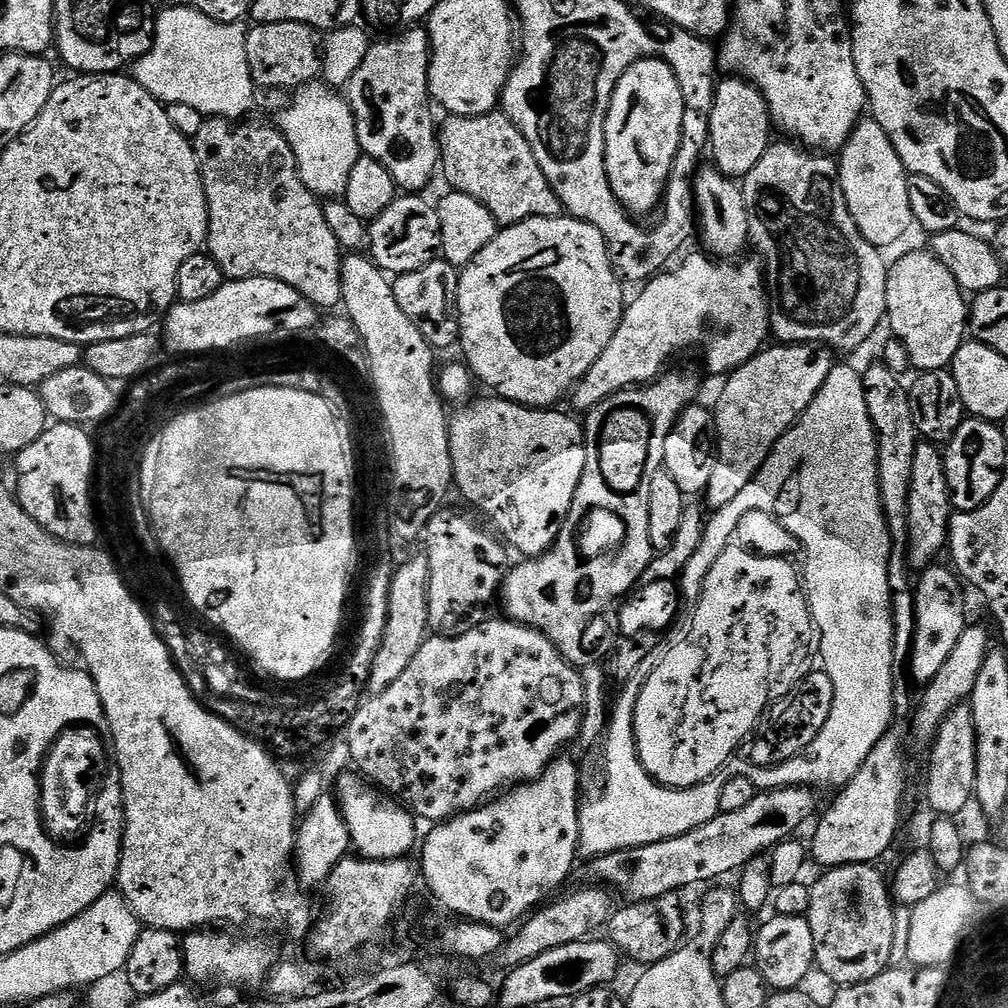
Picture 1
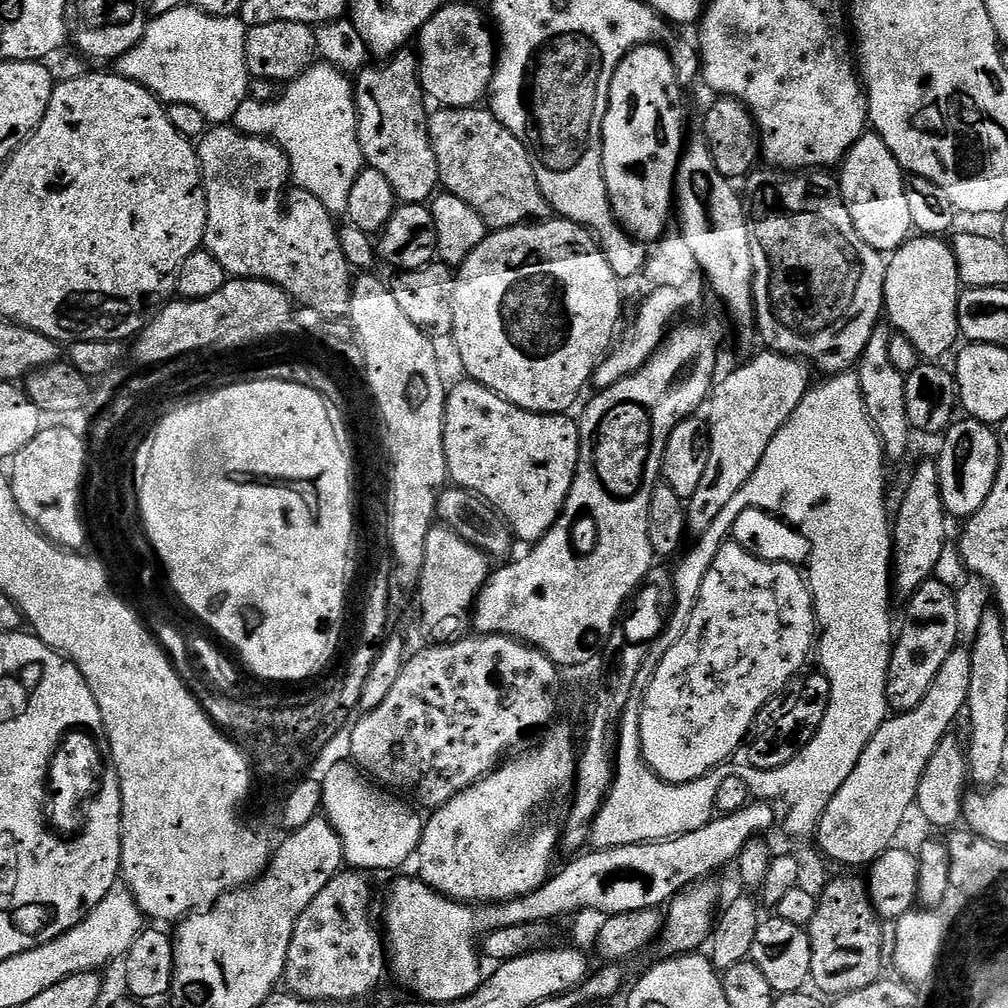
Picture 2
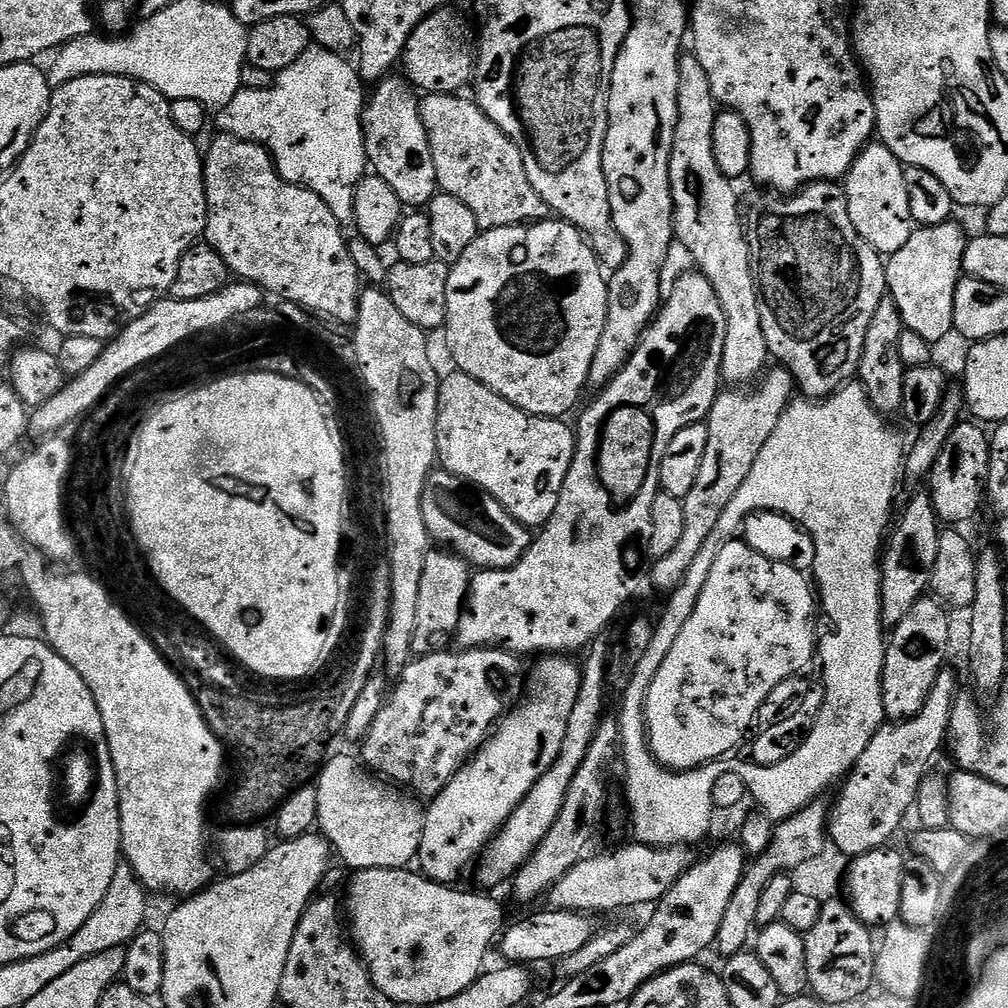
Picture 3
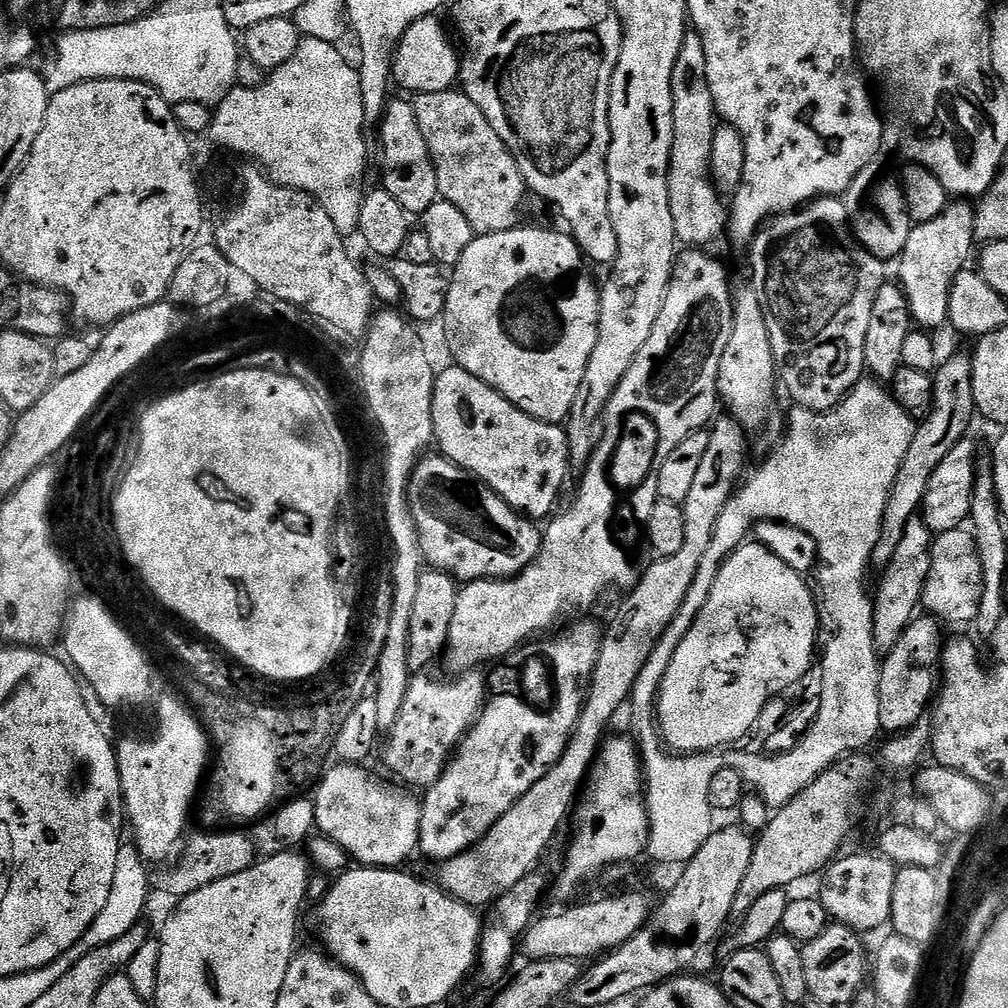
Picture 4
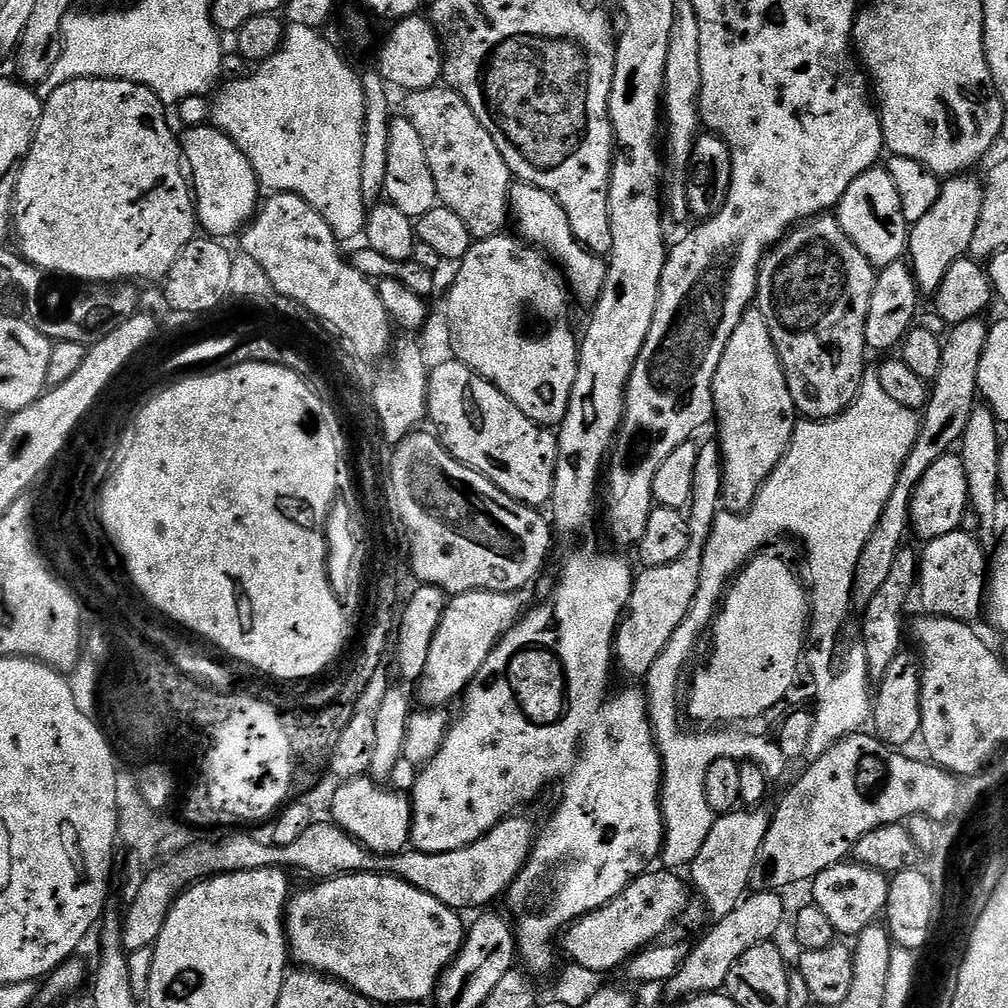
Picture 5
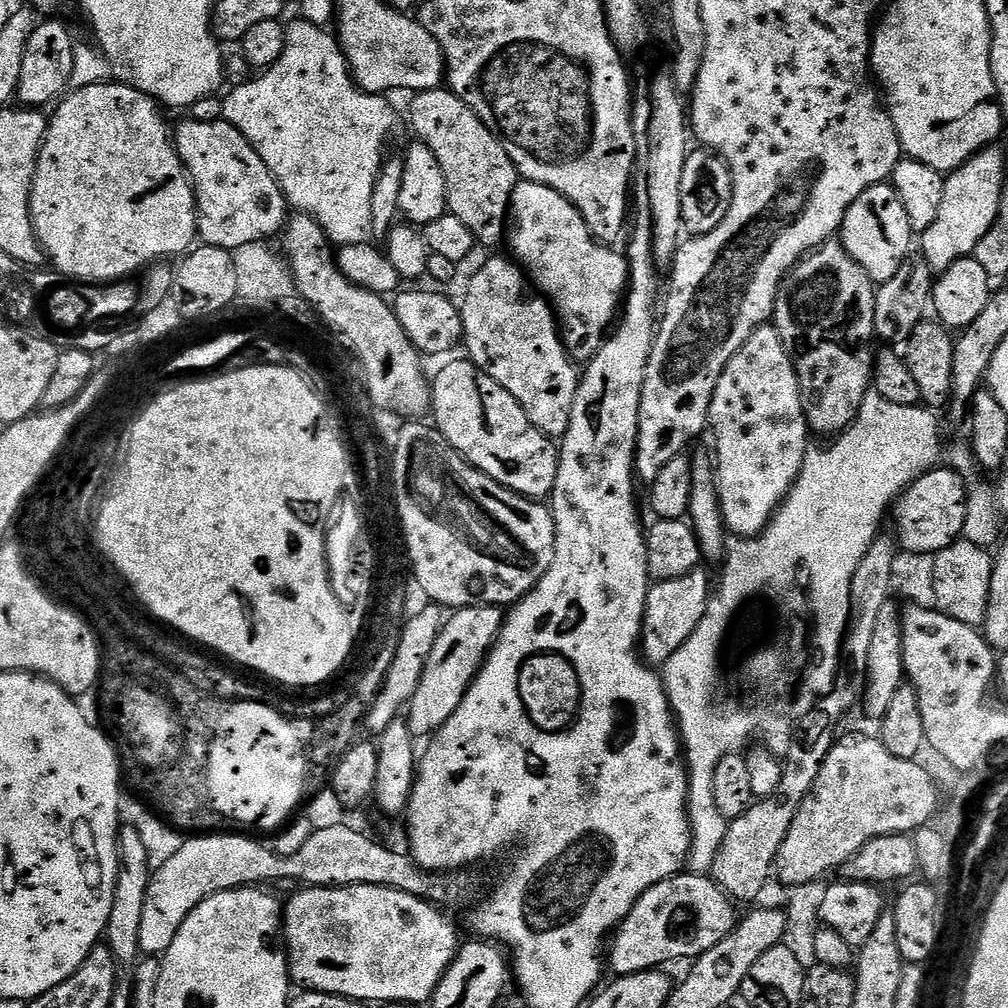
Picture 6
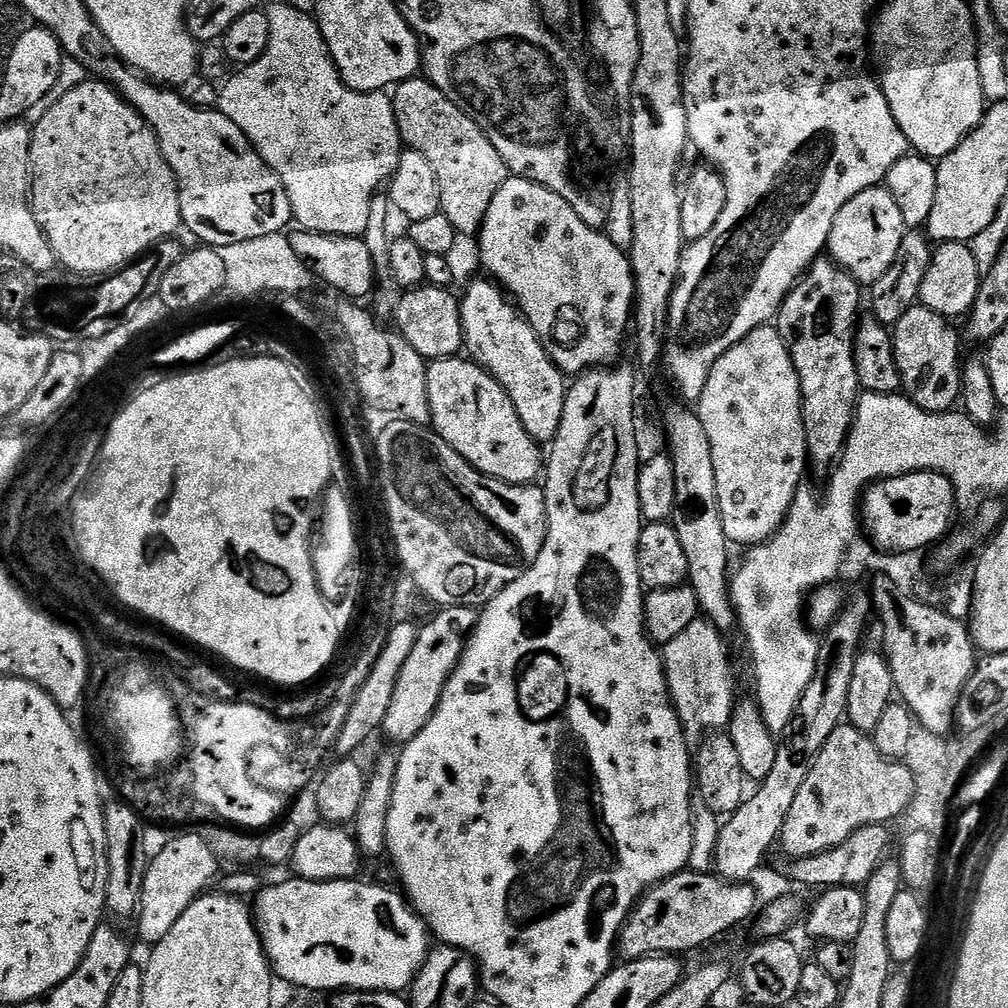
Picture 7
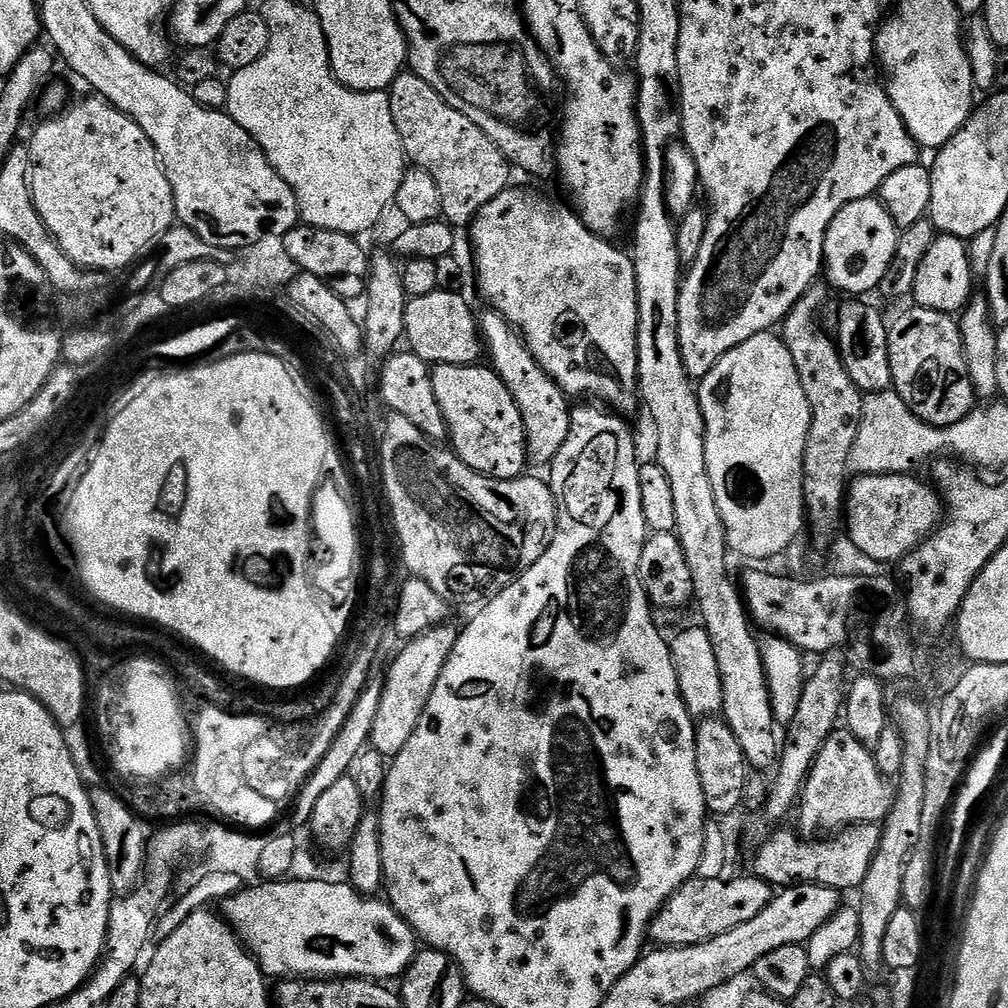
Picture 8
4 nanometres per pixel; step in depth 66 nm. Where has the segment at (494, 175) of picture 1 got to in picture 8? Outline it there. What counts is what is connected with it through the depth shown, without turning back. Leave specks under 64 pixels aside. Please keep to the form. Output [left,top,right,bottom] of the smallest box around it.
[387,70,510,226]

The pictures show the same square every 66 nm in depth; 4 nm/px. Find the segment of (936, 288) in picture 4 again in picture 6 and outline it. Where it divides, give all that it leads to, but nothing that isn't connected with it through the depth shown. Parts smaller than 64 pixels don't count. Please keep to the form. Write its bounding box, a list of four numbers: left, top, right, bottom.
[918,146,1004,273]

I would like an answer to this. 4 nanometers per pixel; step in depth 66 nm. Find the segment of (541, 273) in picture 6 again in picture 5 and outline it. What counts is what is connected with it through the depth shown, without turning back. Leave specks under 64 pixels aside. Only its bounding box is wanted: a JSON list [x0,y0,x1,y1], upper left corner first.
[510,182,608,305]

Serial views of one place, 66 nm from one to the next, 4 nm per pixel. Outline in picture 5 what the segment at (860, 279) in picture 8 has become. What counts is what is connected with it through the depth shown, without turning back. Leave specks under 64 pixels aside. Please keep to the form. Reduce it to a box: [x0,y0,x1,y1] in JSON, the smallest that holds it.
[838,166,910,269]

